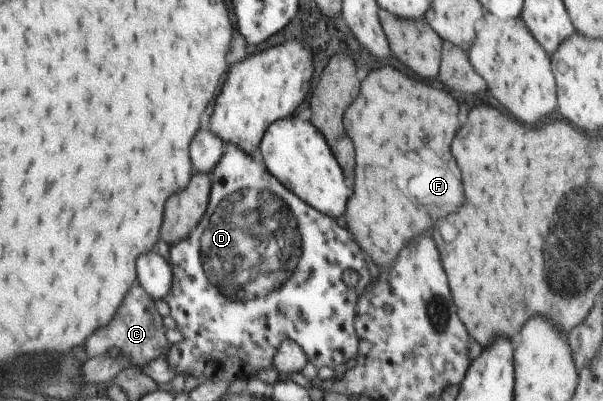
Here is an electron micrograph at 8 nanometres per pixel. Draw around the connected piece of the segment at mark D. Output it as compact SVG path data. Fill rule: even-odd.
M229 143L219 164L211 172L213 181L212 196L210 198L208 212L203 220L193 229L191 236L177 241L170 247L170 262L174 270L174 281L171 292L167 294L165 301L170 308L170 316L175 320L183 340L177 343L164 354L164 359L177 374L184 374L197 378L199 384L212 380L244 379L253 377L258 370L275 368L274 356L280 346L287 339L298 342L307 353L309 362L317 369L327 366L335 370L340 364L349 360L356 360L360 354L360 335L357 334L356 316L361 293L369 284L369 271L363 261L364 251L355 235L346 227L343 228L335 217L323 214L320 210L313 208L308 202L299 198L288 186L285 186L278 178L275 178L266 167L263 159L255 158L239 145ZM345 270L354 270L358 273L359 280L356 285L347 286L343 282Z

